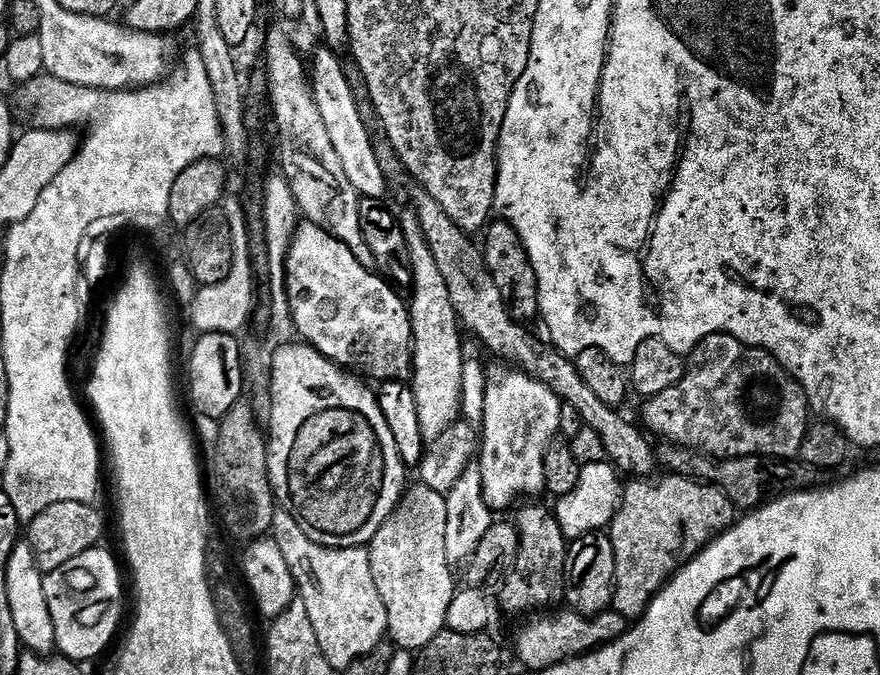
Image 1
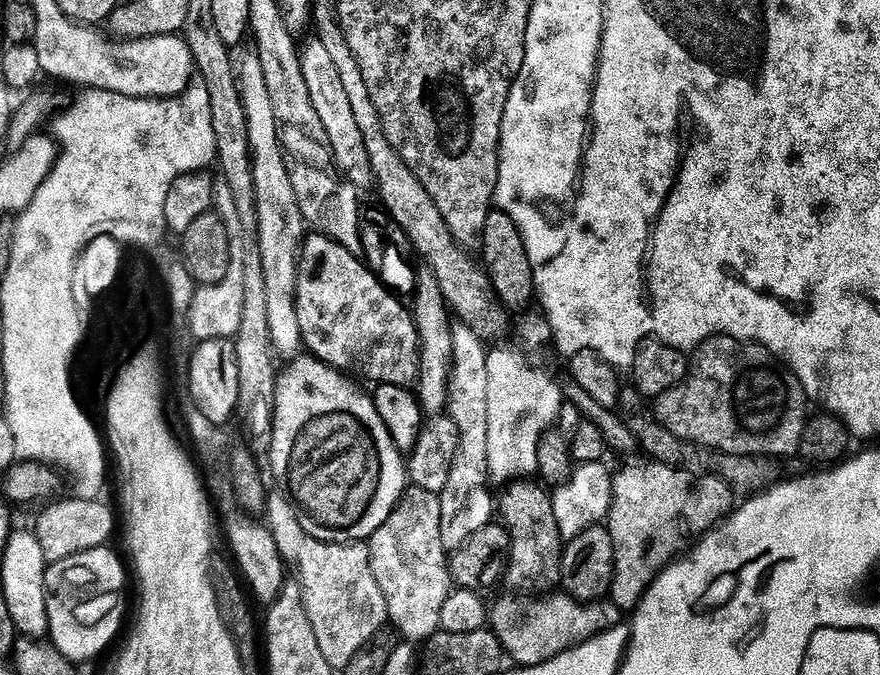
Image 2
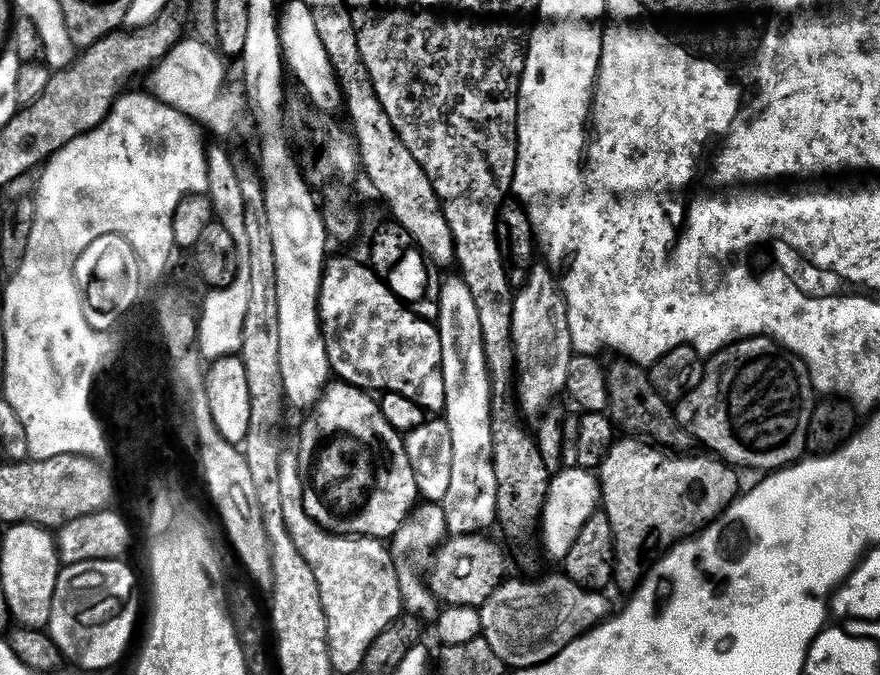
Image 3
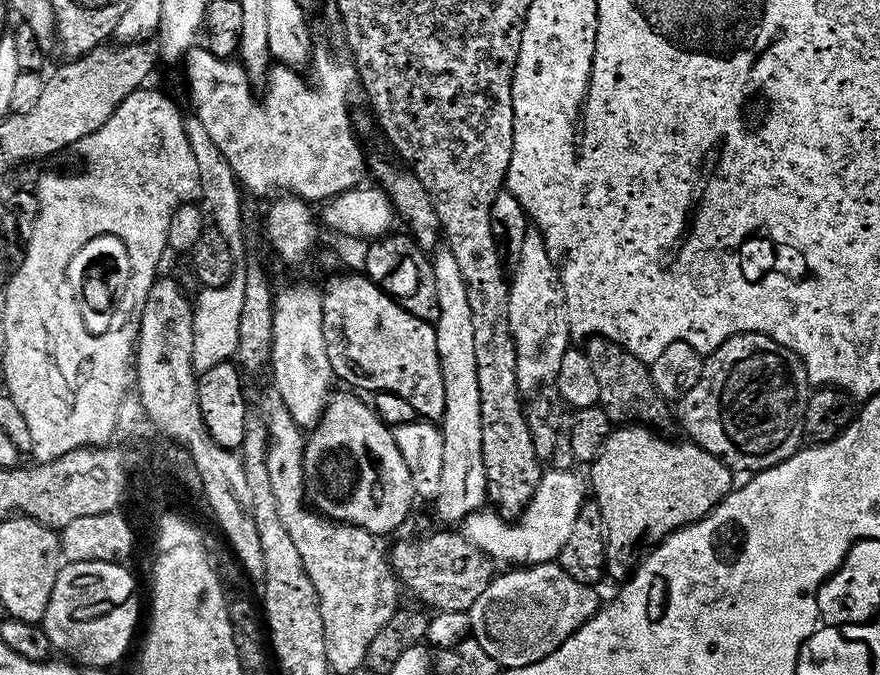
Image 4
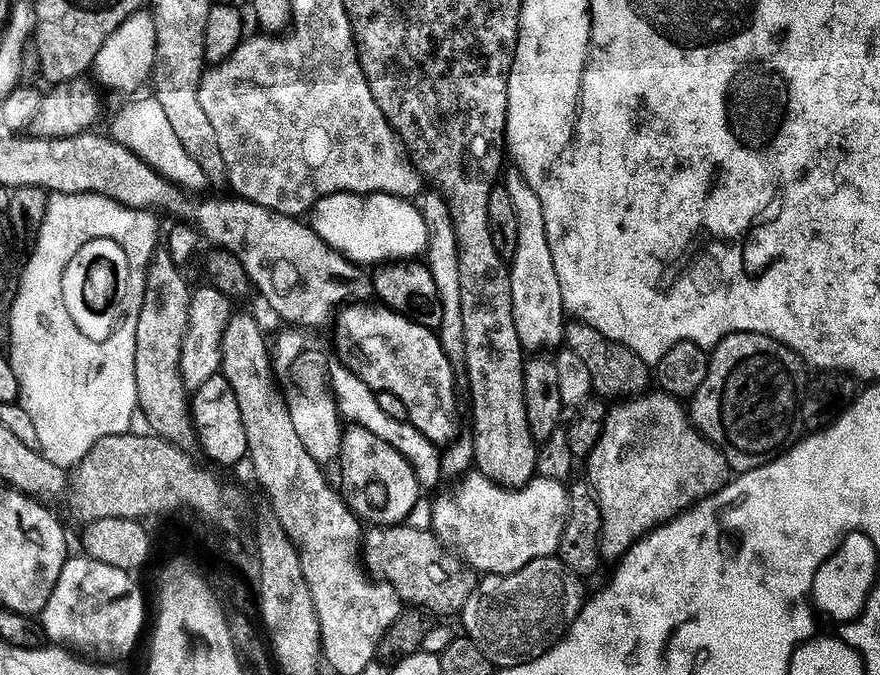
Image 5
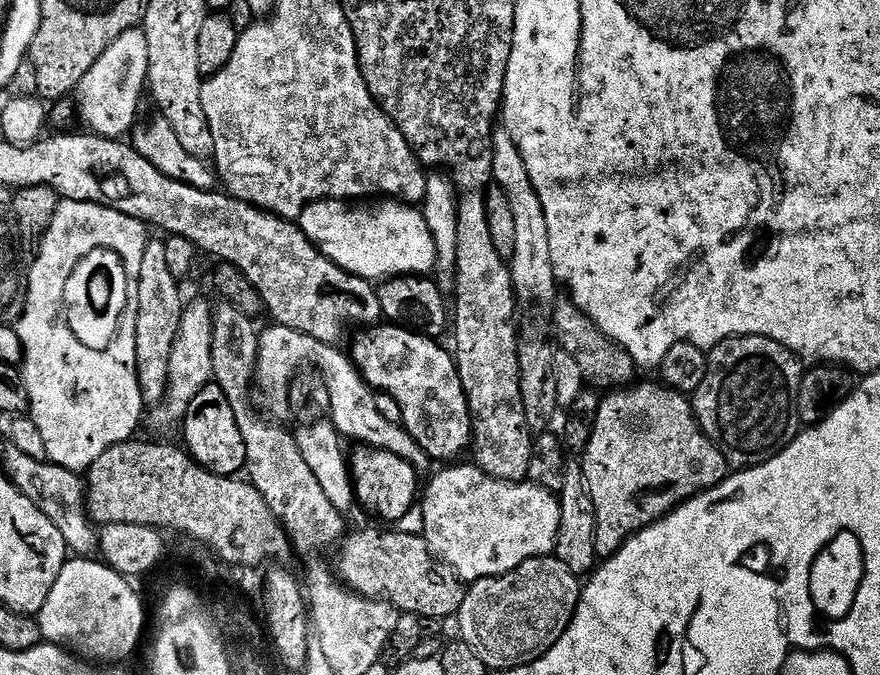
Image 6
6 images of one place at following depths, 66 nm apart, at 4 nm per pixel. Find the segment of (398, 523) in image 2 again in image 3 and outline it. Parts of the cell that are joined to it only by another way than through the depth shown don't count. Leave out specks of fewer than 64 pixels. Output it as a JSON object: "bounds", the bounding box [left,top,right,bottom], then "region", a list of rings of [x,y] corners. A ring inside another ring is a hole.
{"bounds":[390,502,449,621],"region":[[[420,502],[413,508],[406,518],[406,522],[396,531],[396,535],[391,537],[390,551],[392,561],[396,564],[398,574],[398,586],[402,590],[404,599],[404,612],[407,615],[417,616],[420,620],[435,621],[440,615],[442,608],[438,603],[438,596],[435,591],[428,589],[428,584],[424,581],[424,568],[433,567],[434,557],[438,549],[445,543],[449,535],[446,526],[446,514],[439,503]]]}

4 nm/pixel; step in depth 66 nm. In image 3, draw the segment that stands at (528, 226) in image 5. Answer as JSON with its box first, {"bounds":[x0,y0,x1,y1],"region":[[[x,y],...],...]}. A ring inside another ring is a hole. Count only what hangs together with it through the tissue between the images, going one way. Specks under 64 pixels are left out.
{"bounds":[512,266,574,414],"region":[[[536,266],[533,267],[526,283],[523,285],[524,288],[515,293],[512,305],[514,306],[514,314],[512,315],[512,346],[514,354],[516,355],[516,367],[514,369],[515,375],[518,377],[518,388],[520,384],[520,408],[524,412],[537,412],[537,414],[543,413],[545,409],[553,403],[552,400],[556,395],[563,393],[566,389],[566,374],[570,374],[570,362],[574,355],[574,342],[570,338],[570,326],[568,325],[568,307],[564,301],[564,293],[560,290],[560,285],[558,283],[557,277],[553,275],[547,267]]]}

